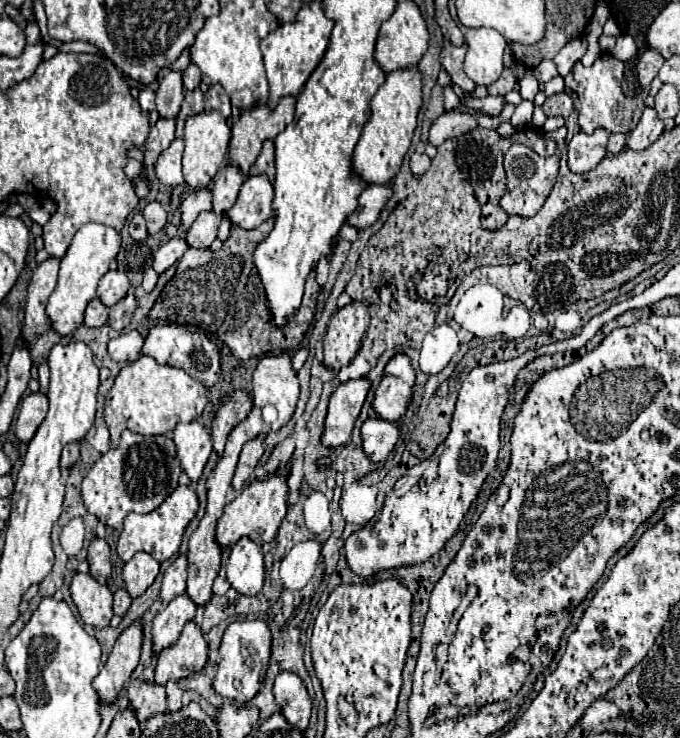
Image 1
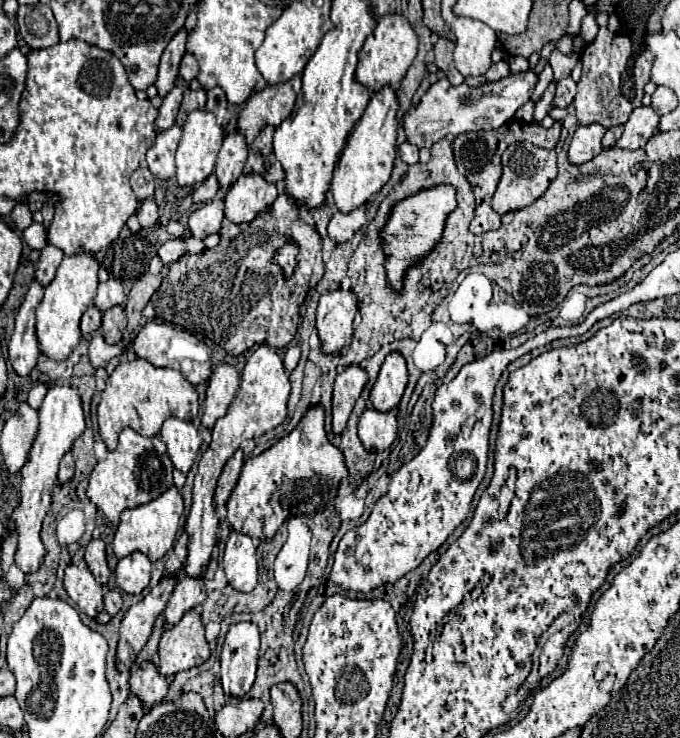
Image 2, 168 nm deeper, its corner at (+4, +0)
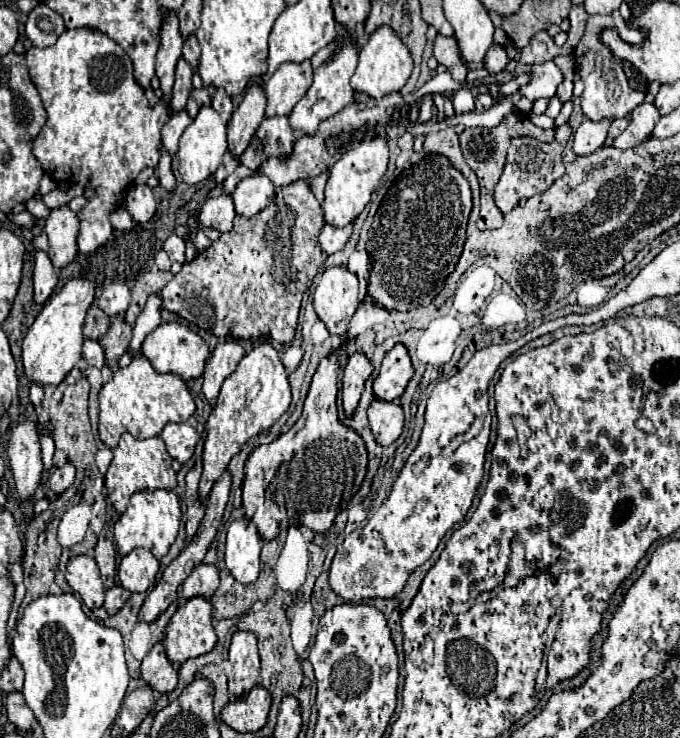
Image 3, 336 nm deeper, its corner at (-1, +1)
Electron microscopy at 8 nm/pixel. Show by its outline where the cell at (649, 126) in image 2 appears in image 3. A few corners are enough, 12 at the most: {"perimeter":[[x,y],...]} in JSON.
{"perimeter":[[638,104],[628,128],[612,142],[620,150],[652,134],[660,114],[654,104]]}

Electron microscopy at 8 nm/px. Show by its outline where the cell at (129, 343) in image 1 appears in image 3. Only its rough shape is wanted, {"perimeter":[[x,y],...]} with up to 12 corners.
{"perimeter":[[84,340],[82,358],[90,366],[106,364],[104,350],[96,340]]}

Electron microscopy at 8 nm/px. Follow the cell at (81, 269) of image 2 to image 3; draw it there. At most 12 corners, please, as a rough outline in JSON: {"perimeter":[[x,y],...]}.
{"perimeter":[[72,278],[22,340],[24,374],[60,384],[80,364],[94,282]]}

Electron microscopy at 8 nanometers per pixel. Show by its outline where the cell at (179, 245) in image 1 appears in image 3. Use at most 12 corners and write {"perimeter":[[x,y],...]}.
{"perimeter":[[178,234],[164,242],[172,262],[186,262],[186,242]]}

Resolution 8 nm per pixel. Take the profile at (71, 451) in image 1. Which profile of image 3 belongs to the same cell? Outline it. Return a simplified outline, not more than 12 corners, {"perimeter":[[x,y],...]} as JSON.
{"perimeter":[[70,462],[56,468],[48,480],[54,494],[74,482],[74,468]]}

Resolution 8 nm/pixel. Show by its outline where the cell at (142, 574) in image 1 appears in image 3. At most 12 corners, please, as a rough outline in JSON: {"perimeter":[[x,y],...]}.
{"perimeter":[[152,552],[122,558],[118,578],[130,592],[146,592],[158,574]]}

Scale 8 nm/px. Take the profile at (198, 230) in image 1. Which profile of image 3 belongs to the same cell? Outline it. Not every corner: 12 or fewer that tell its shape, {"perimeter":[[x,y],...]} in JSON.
{"perimeter":[[214,196],[200,208],[200,224],[228,232],[234,222],[232,196]]}

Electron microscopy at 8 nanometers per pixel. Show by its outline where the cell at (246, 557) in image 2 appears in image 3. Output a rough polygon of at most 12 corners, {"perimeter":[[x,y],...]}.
{"perimeter":[[244,516],[226,532],[226,566],[240,584],[260,572],[262,538]]}

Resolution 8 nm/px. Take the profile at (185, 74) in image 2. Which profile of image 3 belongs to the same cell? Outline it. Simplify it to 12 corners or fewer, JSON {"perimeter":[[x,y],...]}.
{"perimeter":[[194,34],[184,40],[182,58],[194,68],[200,60],[200,44]]}

